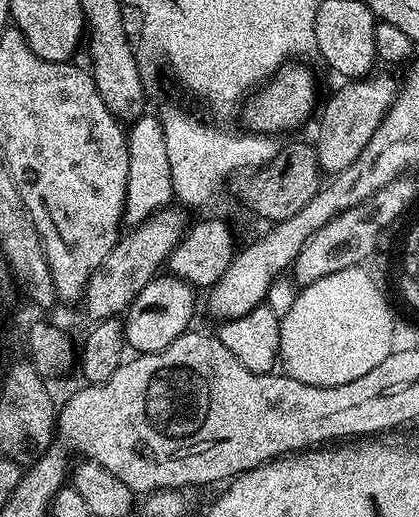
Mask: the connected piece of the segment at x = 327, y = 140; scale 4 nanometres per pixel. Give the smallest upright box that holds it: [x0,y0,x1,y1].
[313,76,397,175]

